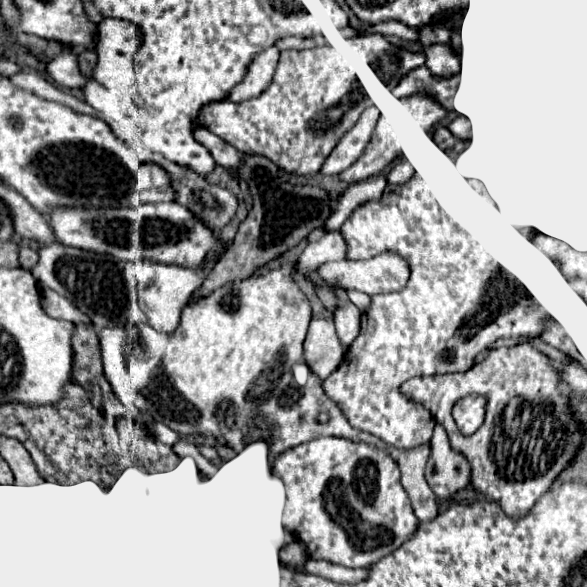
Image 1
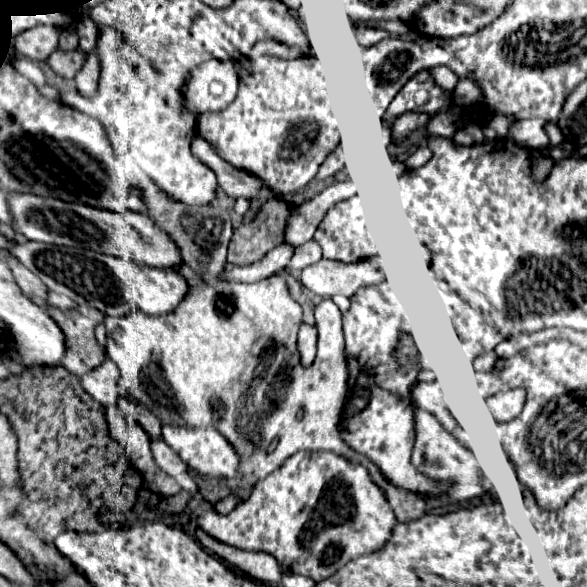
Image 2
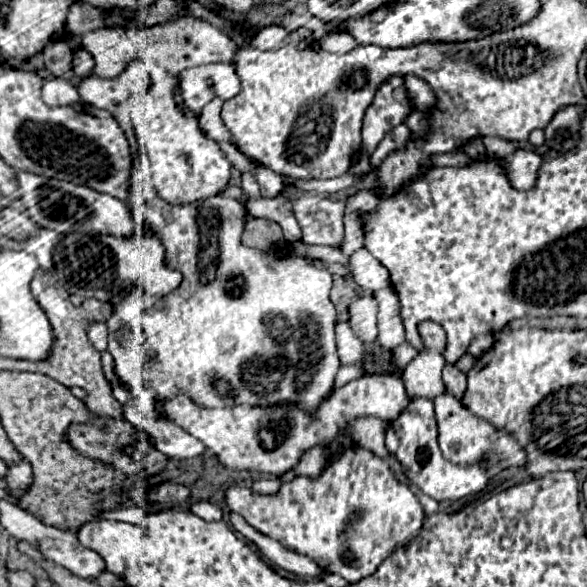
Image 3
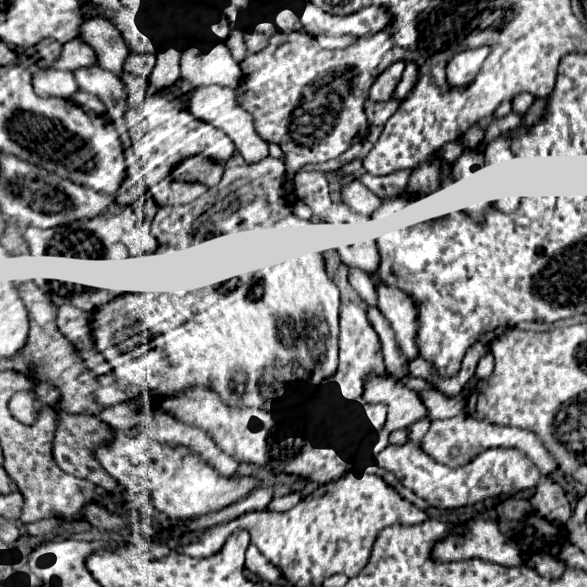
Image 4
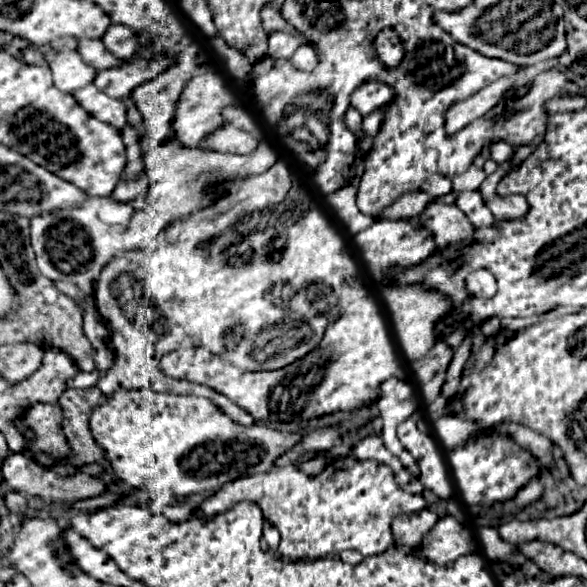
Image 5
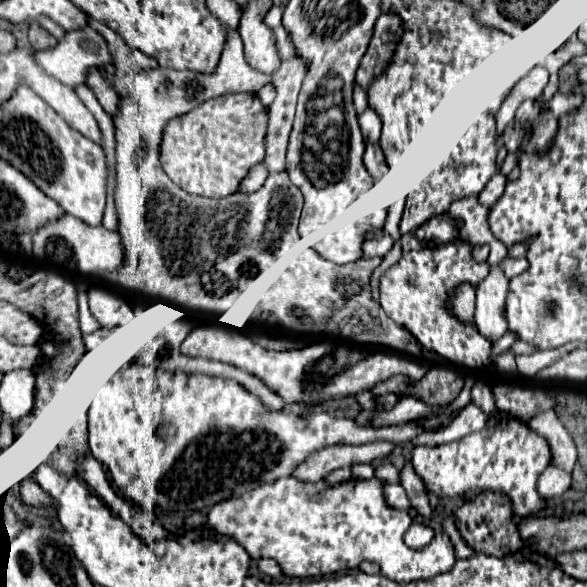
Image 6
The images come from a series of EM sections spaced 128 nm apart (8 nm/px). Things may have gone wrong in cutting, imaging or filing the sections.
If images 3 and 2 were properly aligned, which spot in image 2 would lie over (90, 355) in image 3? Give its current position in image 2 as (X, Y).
(88, 350)

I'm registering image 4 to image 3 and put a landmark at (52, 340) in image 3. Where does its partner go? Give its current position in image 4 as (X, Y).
(37, 348)

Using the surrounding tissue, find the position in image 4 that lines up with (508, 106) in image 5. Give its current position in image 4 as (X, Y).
(514, 49)

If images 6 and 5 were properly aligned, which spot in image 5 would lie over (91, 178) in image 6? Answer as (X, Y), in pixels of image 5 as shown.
(97, 156)

